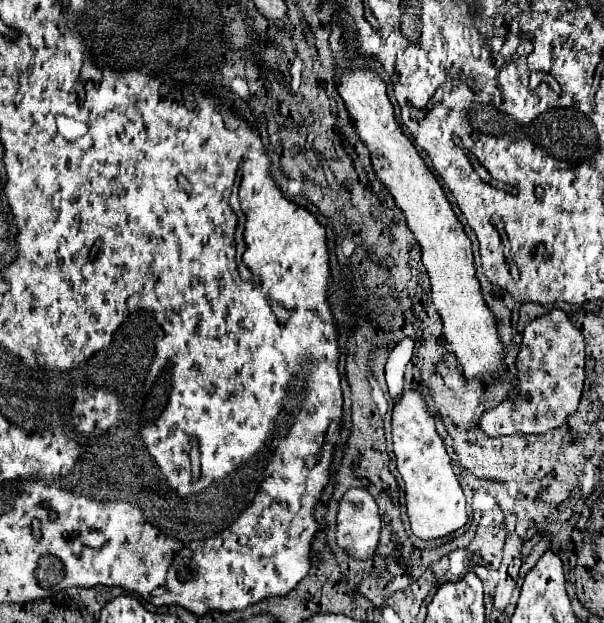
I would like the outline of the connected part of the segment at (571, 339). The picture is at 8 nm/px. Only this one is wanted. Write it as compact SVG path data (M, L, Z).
M550 310L526 324L520 352L516 356L516 394L490 412L480 424L488 436L504 434L544 434L562 426L574 414L584 384L584 340L578 328L562 310Z

